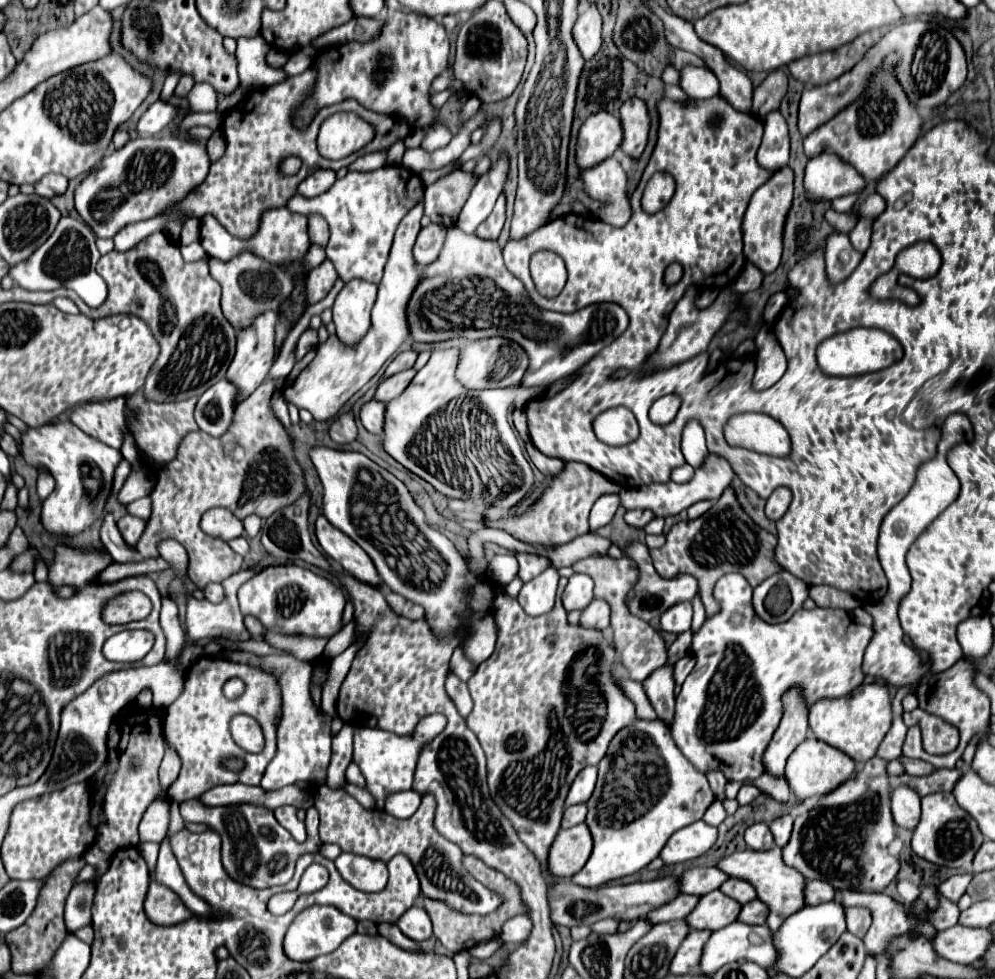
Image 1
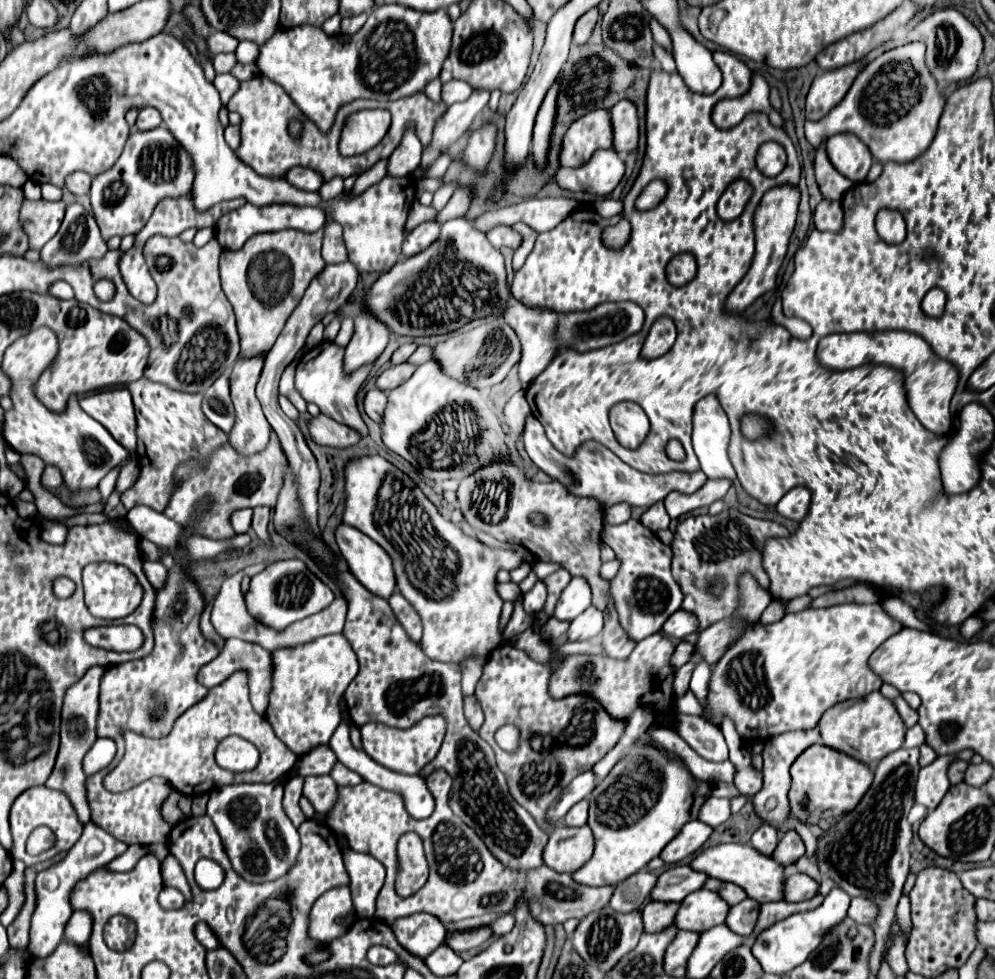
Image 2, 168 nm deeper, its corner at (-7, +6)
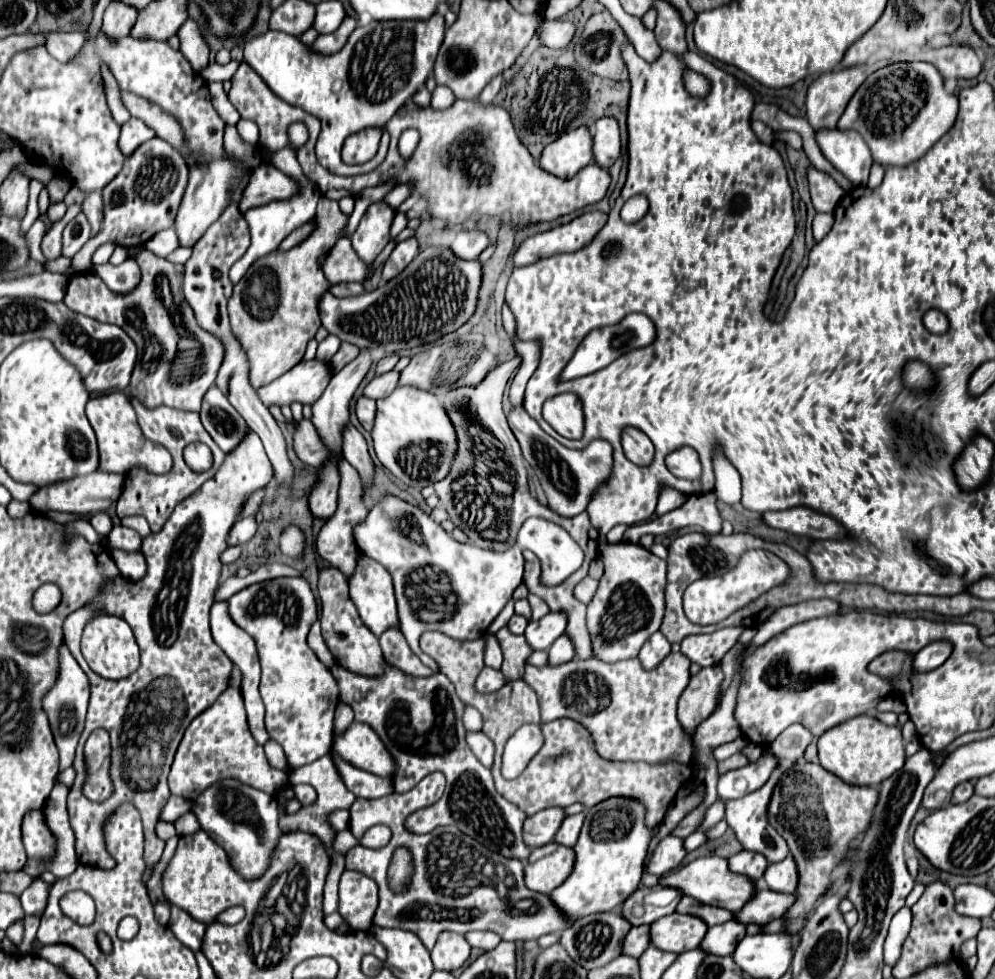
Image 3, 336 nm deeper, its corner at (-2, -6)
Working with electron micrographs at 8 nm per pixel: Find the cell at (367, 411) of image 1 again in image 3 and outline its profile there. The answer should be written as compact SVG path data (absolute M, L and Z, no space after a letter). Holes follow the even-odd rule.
M359 397L357 405L355 405L355 413L357 413L359 423L365 427L365 431L371 431L373 429L373 419L375 419L375 413L377 413L375 401L367 399L367 397Z

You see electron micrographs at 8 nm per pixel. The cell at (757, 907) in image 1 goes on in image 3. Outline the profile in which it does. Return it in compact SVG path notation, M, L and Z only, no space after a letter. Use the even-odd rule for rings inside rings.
M727 921L723 925L709 927L699 949L707 955L731 955L735 951L735 945L745 937L745 925L739 925L737 921Z

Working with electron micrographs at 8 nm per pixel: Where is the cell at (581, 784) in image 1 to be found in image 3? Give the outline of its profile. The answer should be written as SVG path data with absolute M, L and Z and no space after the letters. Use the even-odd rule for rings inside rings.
M543 809L523 823L523 841L527 847L543 847L553 841L557 829L563 823L563 809Z

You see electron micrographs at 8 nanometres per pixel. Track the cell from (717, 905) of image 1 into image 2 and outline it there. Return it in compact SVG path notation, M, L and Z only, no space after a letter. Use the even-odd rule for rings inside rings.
M700 889L682 901L674 923L678 929L704 933L716 925L722 925L728 917L728 911L730 905L716 891Z

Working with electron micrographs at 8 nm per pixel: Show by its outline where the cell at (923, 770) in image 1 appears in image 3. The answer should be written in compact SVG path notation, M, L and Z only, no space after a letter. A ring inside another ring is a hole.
M963 781L963 783L959 783L959 785L953 789L953 803L965 803L973 793L975 793L973 783Z

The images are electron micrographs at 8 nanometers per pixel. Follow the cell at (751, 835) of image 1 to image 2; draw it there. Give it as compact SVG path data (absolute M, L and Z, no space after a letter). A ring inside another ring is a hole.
M764 823L760 829L754 831L752 835L752 847L764 855L772 855L776 845L778 845L778 837L776 837L776 829L768 823Z

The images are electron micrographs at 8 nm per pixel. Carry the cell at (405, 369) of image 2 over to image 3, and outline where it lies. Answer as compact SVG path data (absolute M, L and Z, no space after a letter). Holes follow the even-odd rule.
M389 371L385 375L377 375L375 379L371 379L367 383L363 395L369 397L369 399L383 399L397 387L397 381L399 381L399 373L397 371Z

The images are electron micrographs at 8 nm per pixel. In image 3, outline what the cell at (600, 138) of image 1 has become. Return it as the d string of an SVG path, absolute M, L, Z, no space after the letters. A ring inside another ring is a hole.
M579 127L547 145L539 157L539 167L559 179L571 179L591 161L591 133L587 127Z

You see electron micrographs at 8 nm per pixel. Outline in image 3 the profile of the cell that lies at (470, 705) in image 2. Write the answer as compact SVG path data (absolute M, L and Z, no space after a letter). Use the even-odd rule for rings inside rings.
M467 733L467 743L469 743L471 751L475 753L475 757L477 757L487 769L491 769L491 765L493 765L493 755L495 755L495 745L489 741L489 737L485 737L483 733Z

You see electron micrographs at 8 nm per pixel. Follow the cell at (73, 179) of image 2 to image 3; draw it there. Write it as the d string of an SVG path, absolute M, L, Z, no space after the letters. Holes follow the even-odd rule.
M93 191L85 197L83 201L83 213L87 215L87 221L91 225L91 235L95 237L101 229L101 221L103 221L103 197L101 191Z

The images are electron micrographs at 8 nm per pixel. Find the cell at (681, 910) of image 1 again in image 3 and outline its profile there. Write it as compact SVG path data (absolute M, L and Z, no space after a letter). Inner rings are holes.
M647 925L641 927L631 927L631 931L627 933L625 941L623 941L623 955L629 957L639 957L649 945L647 945Z

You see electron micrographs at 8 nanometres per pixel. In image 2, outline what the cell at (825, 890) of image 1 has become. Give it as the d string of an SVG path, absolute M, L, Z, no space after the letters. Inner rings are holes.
M792 873L786 877L784 889L784 901L806 901L818 895L820 883L804 873Z

